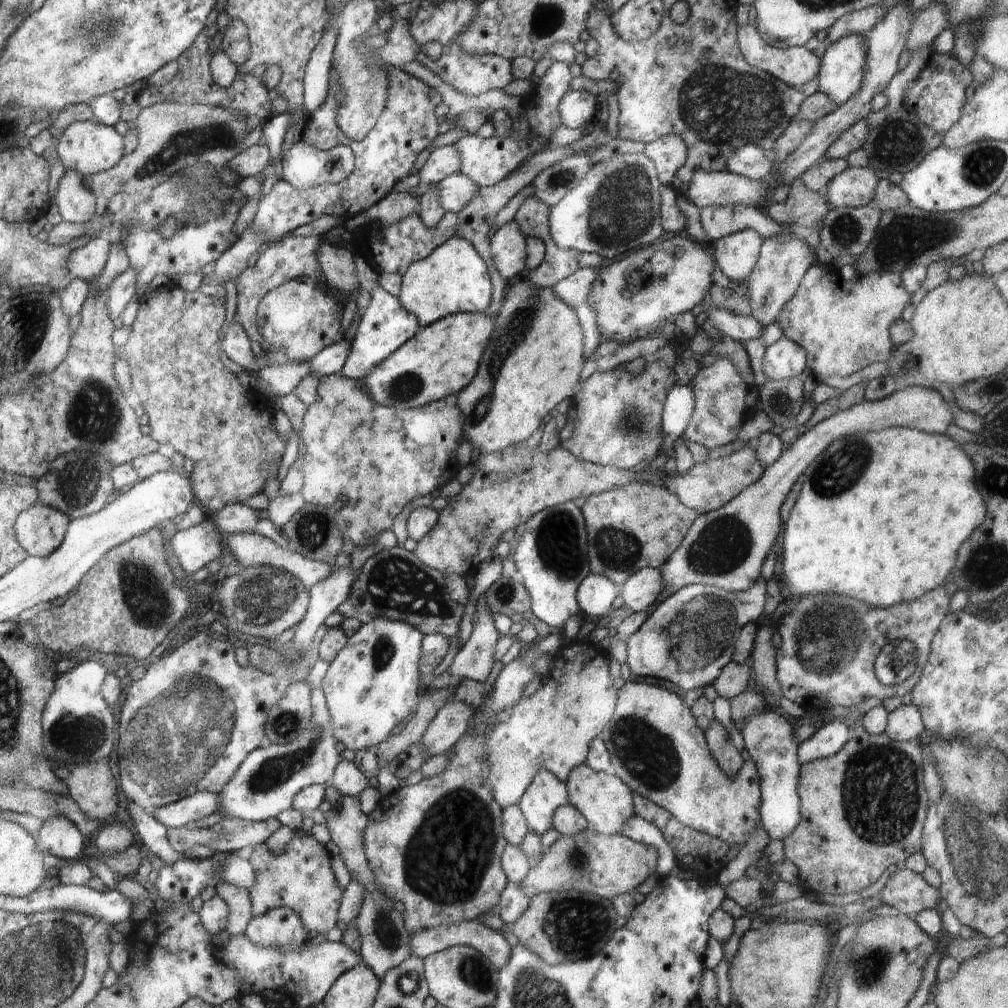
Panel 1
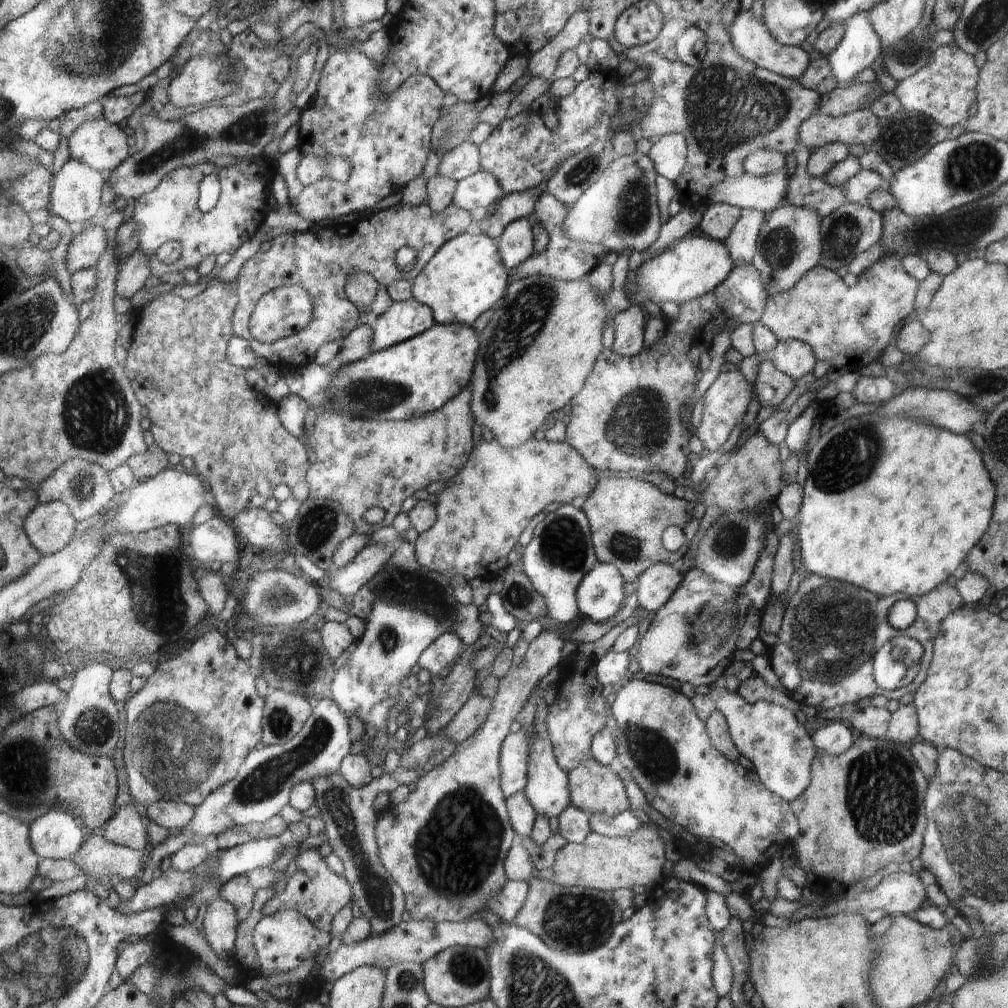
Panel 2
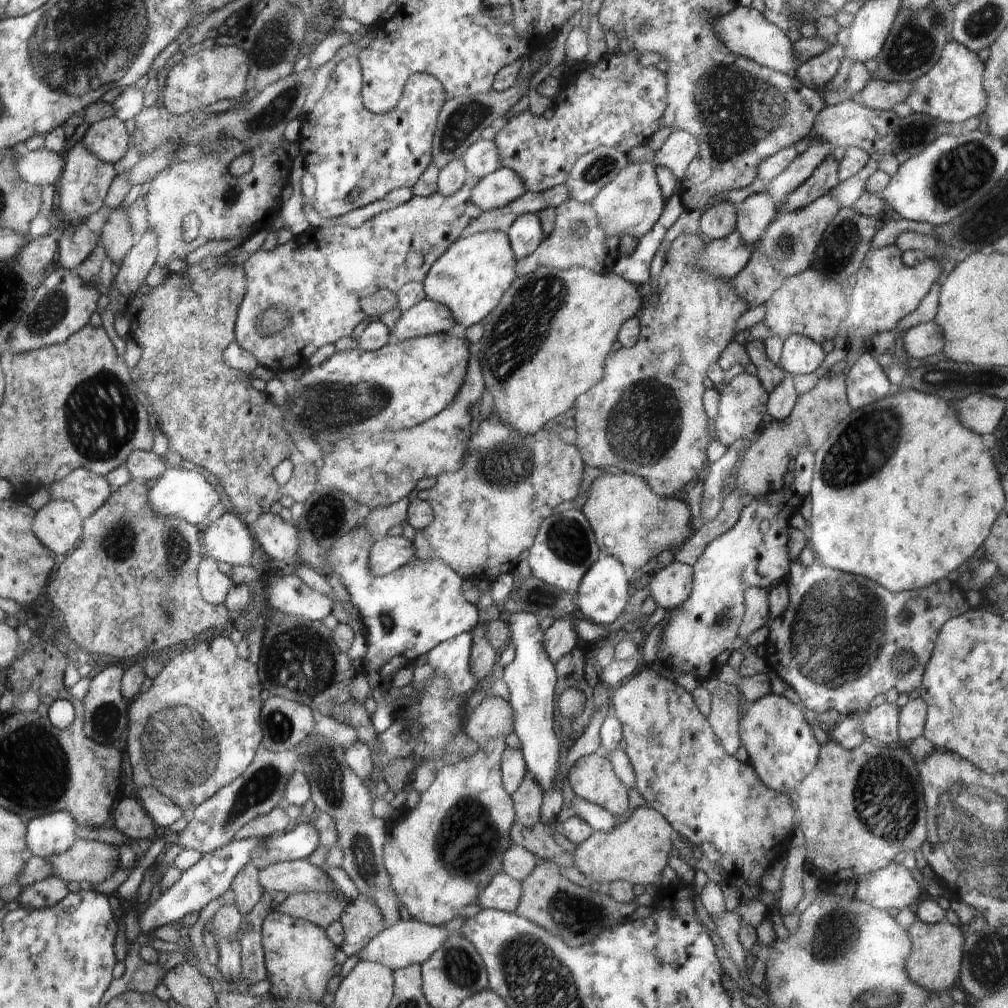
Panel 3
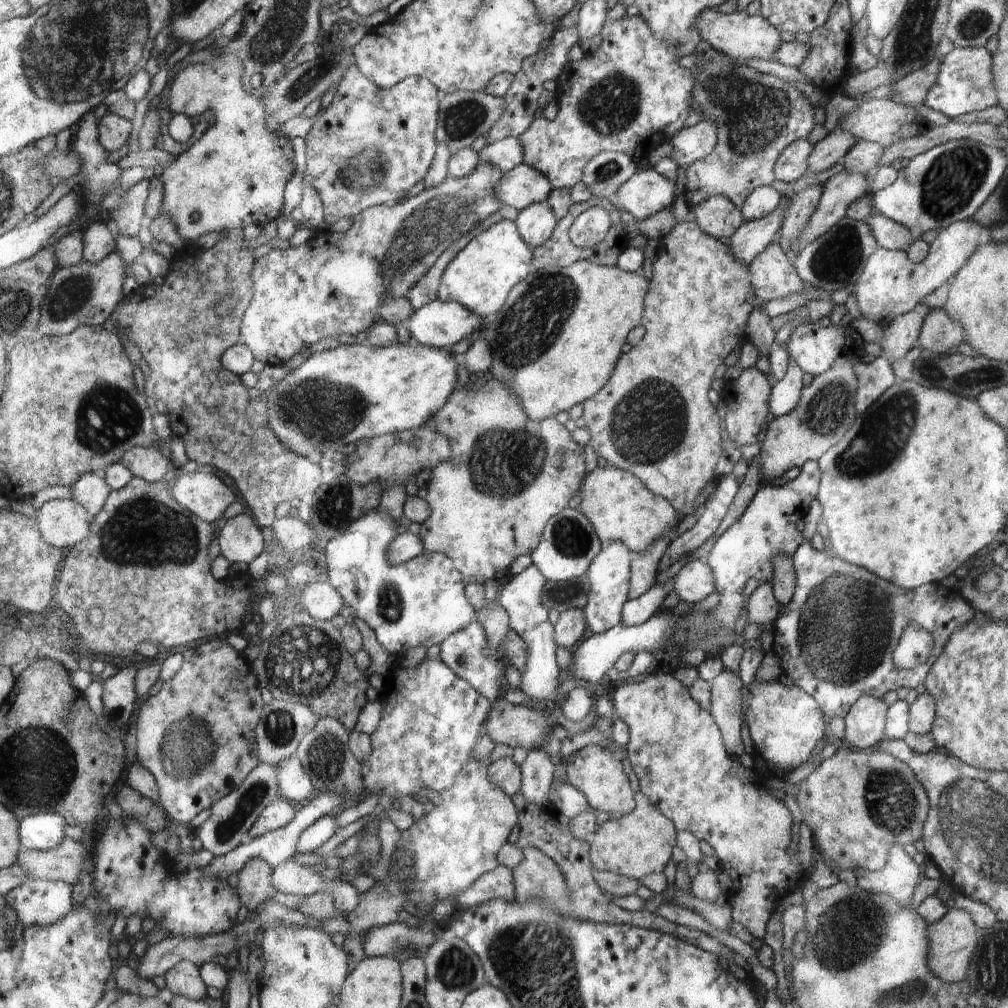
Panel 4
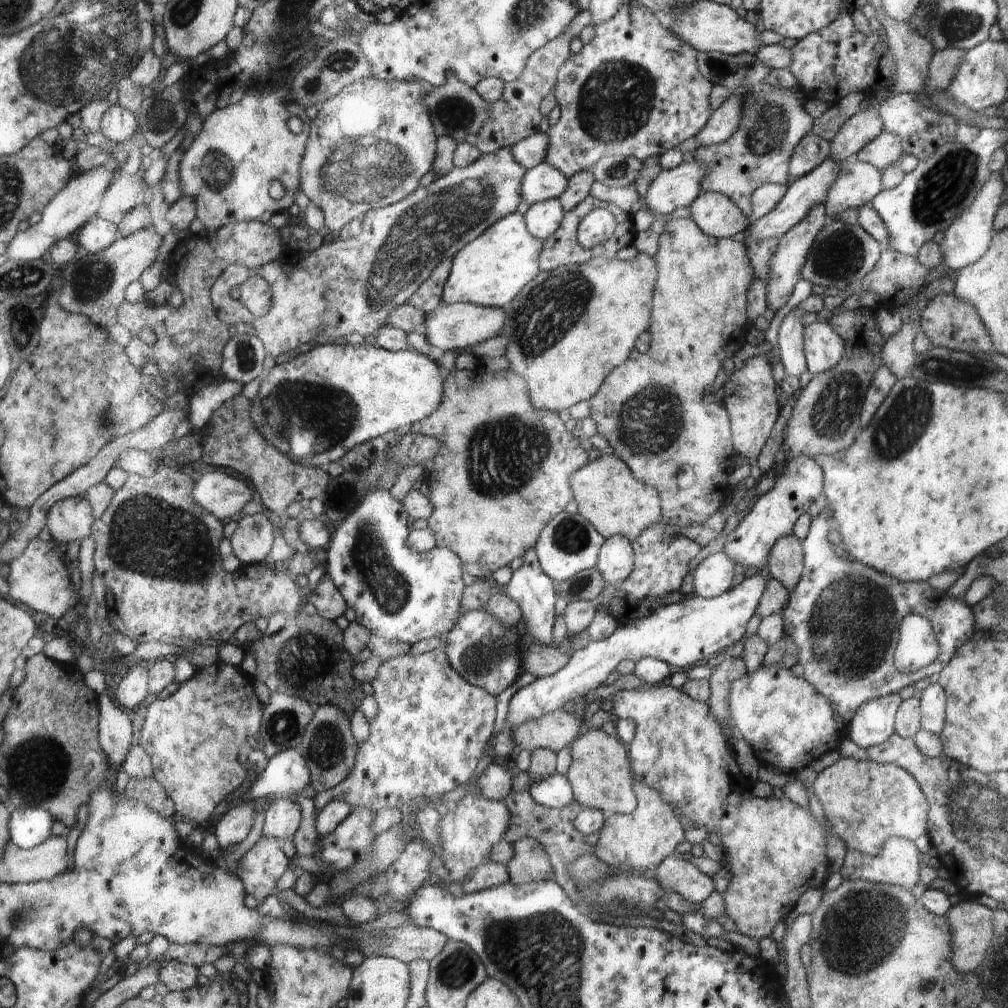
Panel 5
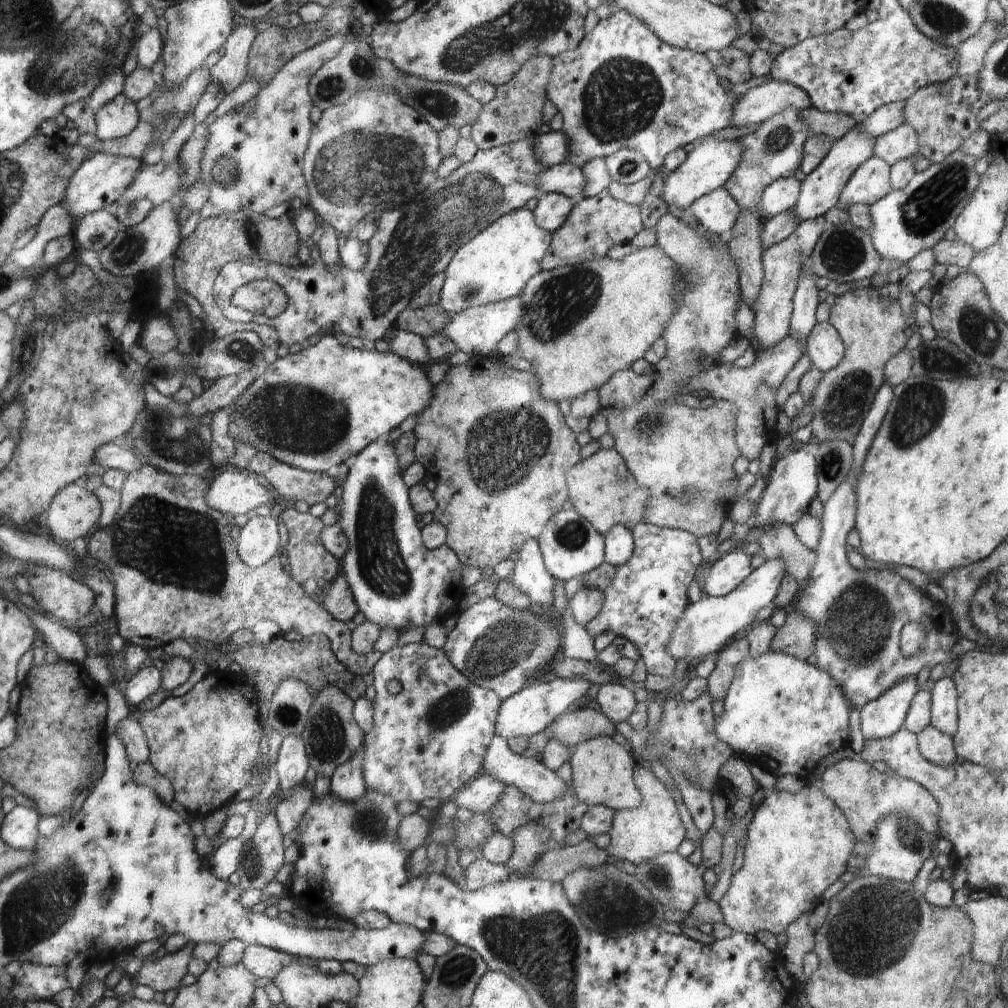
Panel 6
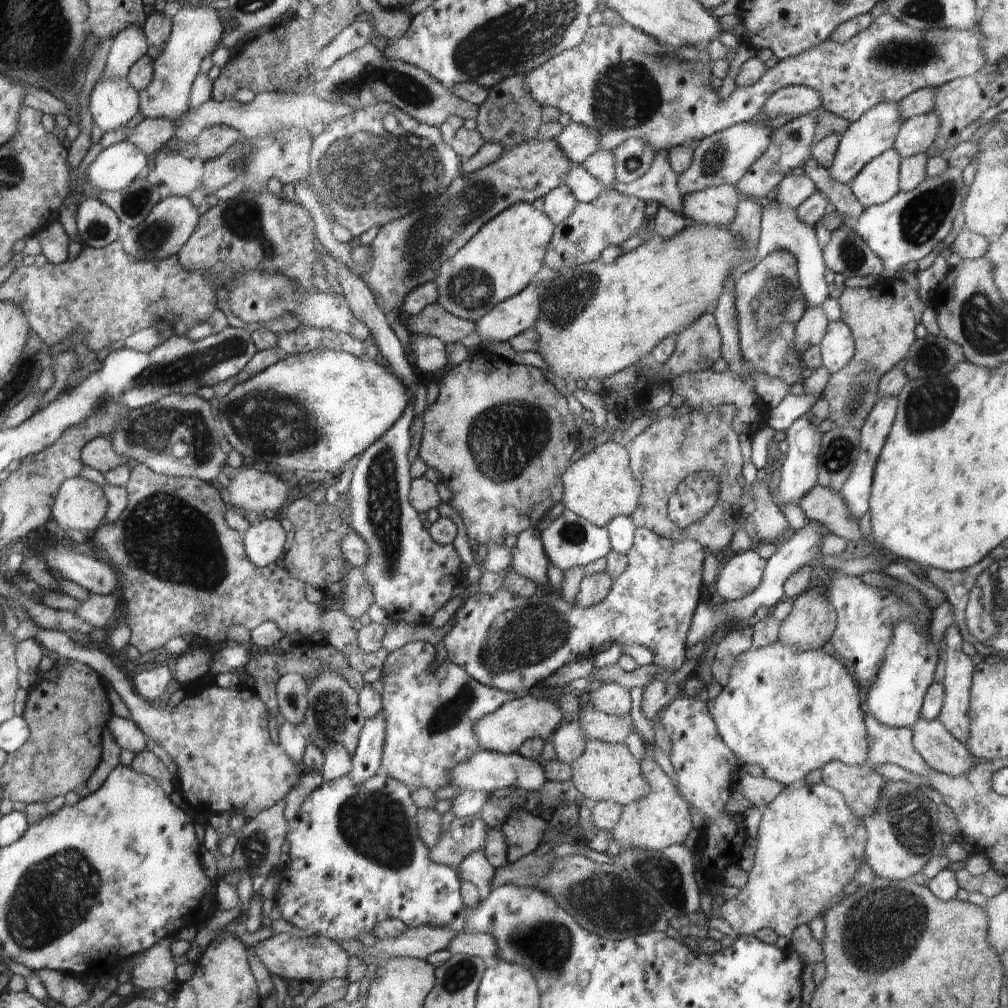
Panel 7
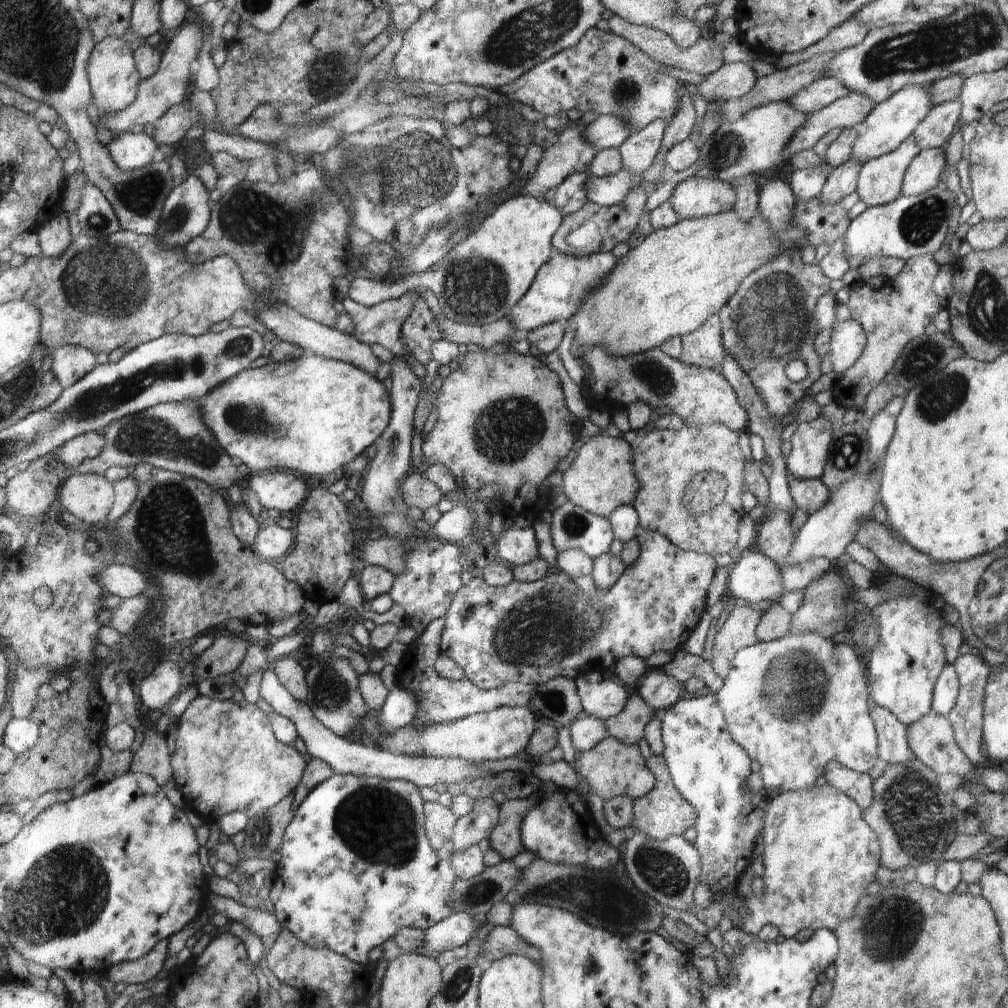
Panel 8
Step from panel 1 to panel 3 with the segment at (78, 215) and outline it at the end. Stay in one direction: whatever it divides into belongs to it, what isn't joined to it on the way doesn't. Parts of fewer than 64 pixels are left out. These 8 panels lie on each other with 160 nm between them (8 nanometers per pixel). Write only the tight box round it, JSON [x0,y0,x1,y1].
[57,141,114,220]

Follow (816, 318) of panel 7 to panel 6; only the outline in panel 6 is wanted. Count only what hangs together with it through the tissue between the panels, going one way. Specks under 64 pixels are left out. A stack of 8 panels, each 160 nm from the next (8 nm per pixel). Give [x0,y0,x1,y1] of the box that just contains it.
[688,335,807,460]

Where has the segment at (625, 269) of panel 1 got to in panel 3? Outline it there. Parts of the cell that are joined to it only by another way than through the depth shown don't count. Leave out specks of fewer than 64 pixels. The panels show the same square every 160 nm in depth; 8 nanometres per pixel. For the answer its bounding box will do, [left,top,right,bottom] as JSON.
[699,230,756,279]

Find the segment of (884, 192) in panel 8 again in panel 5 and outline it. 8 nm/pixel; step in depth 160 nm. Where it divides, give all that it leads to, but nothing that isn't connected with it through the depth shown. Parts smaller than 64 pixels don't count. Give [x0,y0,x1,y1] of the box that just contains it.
[824,155,883,220]

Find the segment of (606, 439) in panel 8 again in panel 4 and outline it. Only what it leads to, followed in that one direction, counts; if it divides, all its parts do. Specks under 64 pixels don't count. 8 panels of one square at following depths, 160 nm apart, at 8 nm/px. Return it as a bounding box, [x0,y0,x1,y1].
[578,465,678,553]

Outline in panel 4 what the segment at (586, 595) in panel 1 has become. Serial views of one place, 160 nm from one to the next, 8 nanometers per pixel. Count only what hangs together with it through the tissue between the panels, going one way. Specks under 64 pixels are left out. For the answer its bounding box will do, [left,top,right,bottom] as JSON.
[583,542,633,634]

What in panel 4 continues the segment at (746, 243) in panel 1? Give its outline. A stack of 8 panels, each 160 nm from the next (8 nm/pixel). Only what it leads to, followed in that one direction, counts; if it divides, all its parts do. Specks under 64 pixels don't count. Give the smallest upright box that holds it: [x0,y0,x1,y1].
[742,185,782,222]

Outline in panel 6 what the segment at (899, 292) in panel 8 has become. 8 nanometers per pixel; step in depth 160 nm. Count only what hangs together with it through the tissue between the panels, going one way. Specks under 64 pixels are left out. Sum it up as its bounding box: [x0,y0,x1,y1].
[810,285,909,442]

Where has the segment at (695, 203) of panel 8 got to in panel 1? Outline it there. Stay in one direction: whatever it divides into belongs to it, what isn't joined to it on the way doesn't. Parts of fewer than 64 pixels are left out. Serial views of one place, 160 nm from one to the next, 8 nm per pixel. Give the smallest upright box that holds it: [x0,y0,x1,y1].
[701,205,781,241]

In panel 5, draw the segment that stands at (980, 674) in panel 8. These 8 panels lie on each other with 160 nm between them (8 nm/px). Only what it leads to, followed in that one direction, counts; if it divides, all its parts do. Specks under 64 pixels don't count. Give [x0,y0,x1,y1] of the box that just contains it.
[918,684,946,734]

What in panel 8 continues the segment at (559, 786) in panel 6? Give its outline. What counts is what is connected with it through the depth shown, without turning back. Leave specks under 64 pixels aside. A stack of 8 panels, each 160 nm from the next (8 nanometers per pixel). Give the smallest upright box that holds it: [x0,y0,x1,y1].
[259,667,488,787]

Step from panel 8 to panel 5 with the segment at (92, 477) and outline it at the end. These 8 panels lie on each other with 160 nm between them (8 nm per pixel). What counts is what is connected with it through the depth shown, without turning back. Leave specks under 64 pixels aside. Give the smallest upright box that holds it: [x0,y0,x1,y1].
[47,496,95,546]

